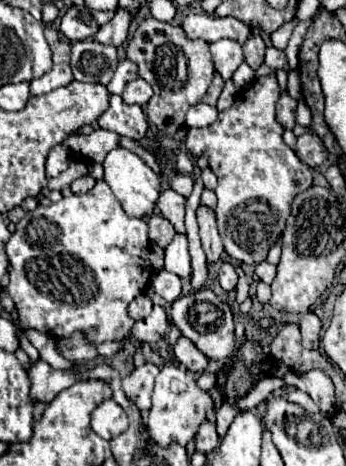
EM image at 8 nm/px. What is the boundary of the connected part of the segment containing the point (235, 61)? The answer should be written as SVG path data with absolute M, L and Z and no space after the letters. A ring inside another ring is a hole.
M219 40L219 42L209 44L209 50L211 50L211 60L213 60L215 70L225 80L229 80L233 76L233 72L241 66L241 62L244 62L243 48L237 42Z

